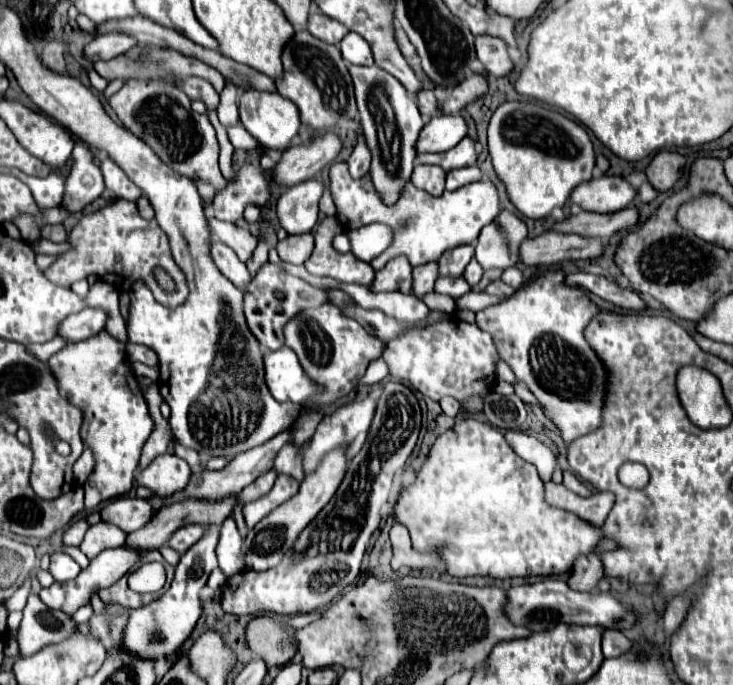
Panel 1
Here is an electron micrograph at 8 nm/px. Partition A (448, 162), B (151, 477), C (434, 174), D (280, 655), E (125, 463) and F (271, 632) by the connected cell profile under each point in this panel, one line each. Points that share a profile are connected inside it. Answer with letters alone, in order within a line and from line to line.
A
B
C
D F
E

